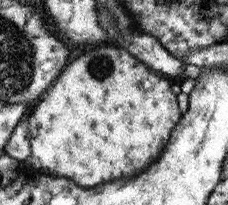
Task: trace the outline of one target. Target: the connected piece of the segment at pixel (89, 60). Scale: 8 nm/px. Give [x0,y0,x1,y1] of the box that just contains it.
[26,44,182,188]

